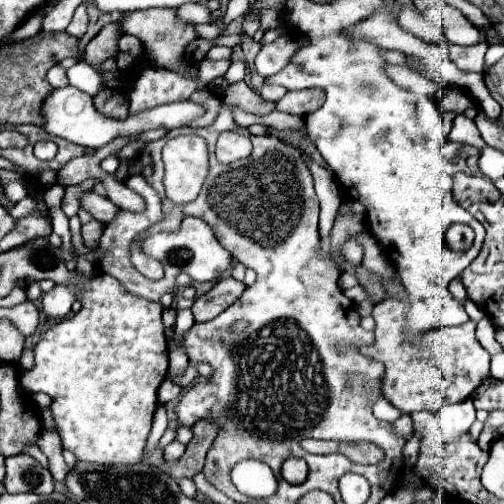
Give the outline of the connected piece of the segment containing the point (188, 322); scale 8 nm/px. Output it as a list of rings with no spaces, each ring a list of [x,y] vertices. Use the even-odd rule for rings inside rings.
[[[189,309],[177,311],[177,325],[175,325],[175,335],[173,335],[173,337],[181,337],[181,335],[185,335],[185,333],[191,329],[193,323],[195,323],[195,321],[193,321],[193,315],[191,315]]]

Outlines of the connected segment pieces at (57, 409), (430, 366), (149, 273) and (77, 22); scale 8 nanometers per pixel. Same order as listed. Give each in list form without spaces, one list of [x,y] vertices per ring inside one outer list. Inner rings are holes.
[[[95,275],[79,287],[81,311],[71,319],[55,323],[35,345],[33,369],[19,379],[25,391],[43,391],[53,399],[53,419],[63,447],[71,449],[79,461],[103,465],[139,463],[145,453],[147,437],[157,409],[157,389],[167,375],[167,337],[163,335],[161,303],[125,291],[109,275]]]
[[[385,299],[385,301],[377,303],[373,307],[373,319],[377,323],[375,343],[371,347],[363,347],[365,355],[369,355],[385,365],[385,375],[383,375],[383,385],[381,385],[385,399],[403,413],[415,413],[415,411],[439,413],[449,403],[465,401],[483,381],[489,379],[489,369],[491,369],[491,355],[481,347],[481,343],[475,337],[475,321],[467,321],[457,327],[435,329],[421,337],[407,337],[403,333],[405,309],[407,309],[405,303],[393,301],[393,299]]]
[[[131,255],[131,263],[137,267],[137,271],[151,280],[159,280],[164,276],[163,267],[155,259],[145,259],[143,255]]]
[[[81,3],[77,9],[75,9],[75,15],[73,15],[73,21],[69,23],[69,27],[65,29],[69,35],[73,35],[73,37],[83,37],[85,35],[85,31],[87,31],[87,7]]]

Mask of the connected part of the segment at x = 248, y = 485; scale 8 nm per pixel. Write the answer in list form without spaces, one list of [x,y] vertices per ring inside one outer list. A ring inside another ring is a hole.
[[[255,459],[241,461],[233,467],[233,483],[249,499],[267,499],[277,491],[277,479],[273,471]]]

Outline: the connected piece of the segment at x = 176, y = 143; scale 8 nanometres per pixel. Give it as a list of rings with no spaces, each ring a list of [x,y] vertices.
[[[179,135],[163,147],[163,187],[171,203],[193,201],[207,177],[207,145],[197,135]]]

